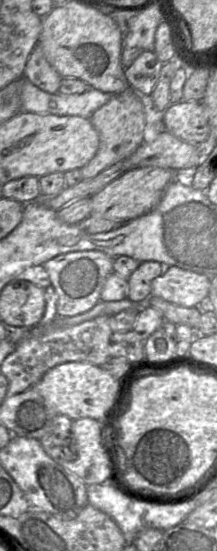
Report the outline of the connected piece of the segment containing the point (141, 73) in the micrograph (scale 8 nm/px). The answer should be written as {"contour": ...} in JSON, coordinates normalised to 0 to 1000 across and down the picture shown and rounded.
{"contour":[[[668,93],[576,123],[571,134],[599,158],[650,172],[691,174],[728,149],[747,114],[700,93]]]}

